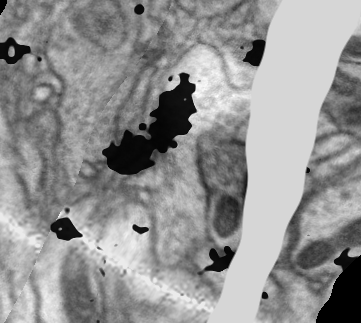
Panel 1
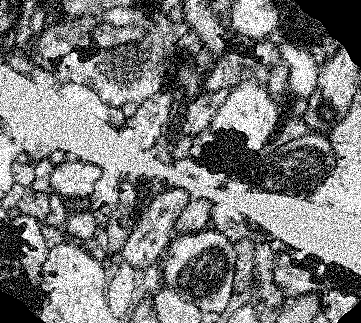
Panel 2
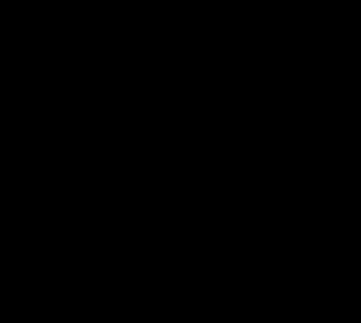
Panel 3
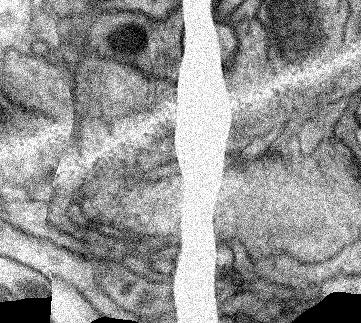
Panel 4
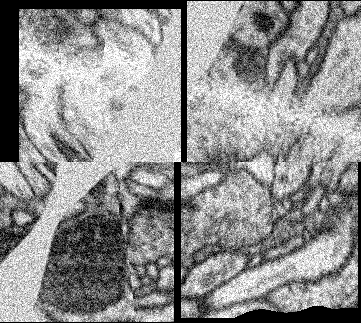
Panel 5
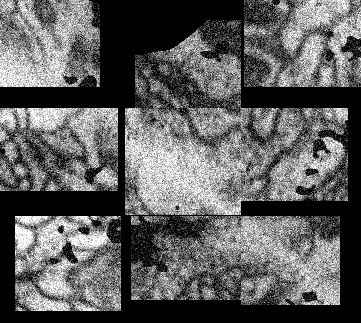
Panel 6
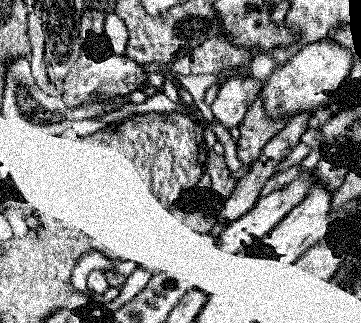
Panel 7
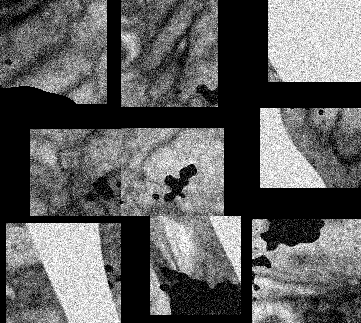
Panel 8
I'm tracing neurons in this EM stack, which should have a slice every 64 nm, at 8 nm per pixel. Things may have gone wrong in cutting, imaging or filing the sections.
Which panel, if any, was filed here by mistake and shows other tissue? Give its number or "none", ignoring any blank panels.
2

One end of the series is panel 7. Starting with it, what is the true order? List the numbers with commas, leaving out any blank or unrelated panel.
7, 4, 8, 1, 6, 5

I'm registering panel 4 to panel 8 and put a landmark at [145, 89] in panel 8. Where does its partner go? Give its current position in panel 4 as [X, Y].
[76, 80]

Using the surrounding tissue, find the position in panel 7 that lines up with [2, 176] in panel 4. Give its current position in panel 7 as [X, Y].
[293, 165]

